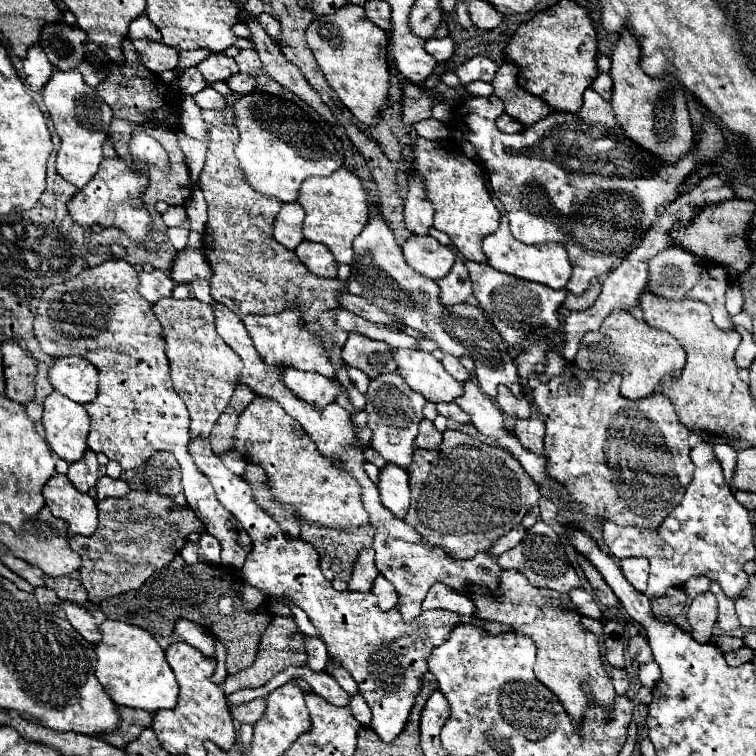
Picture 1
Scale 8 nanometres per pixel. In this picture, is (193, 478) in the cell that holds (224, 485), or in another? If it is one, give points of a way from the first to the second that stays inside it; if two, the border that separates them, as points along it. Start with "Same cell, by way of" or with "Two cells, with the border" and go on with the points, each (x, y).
Two cells, with the border (190, 439), (187, 451), (193, 458), (195, 465), (211, 482), (219, 503), (227, 511), (230, 511), (231, 515), (239, 522)

